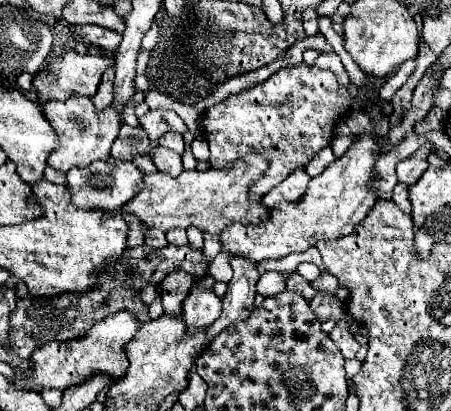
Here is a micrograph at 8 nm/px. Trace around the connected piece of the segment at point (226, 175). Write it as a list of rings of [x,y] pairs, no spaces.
[[[250,152],[244,158],[238,158],[236,164],[220,170],[184,170],[178,178],[158,174],[144,176],[144,188],[124,206],[128,212],[136,214],[148,228],[156,226],[164,232],[172,228],[196,226],[202,232],[218,234],[222,228],[228,228],[234,222],[260,224],[270,210],[262,202],[250,202],[250,184],[260,180],[266,174],[268,160],[266,152]]]

